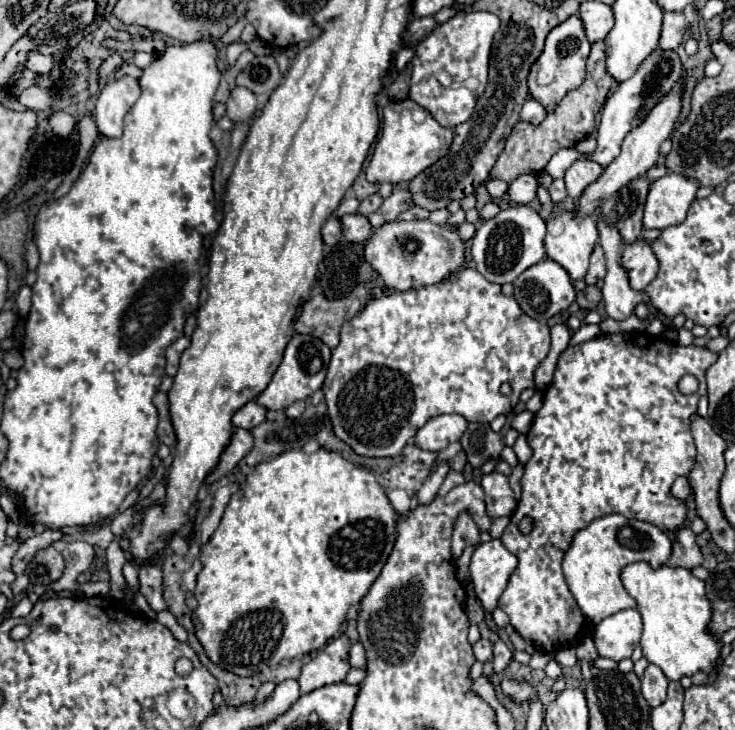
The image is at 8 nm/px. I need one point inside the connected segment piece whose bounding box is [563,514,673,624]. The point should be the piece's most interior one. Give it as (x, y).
(592, 566)

